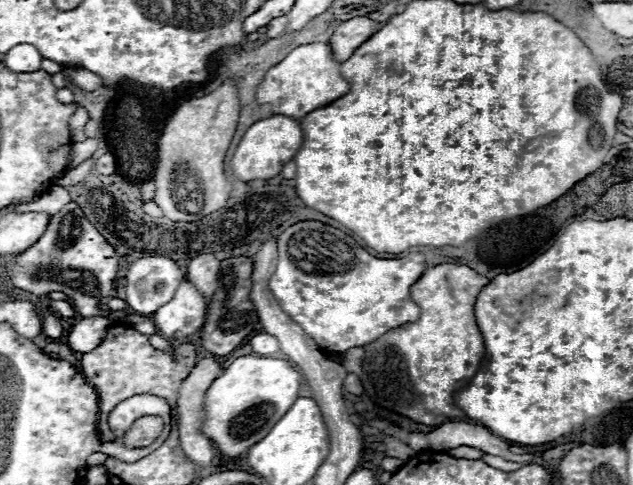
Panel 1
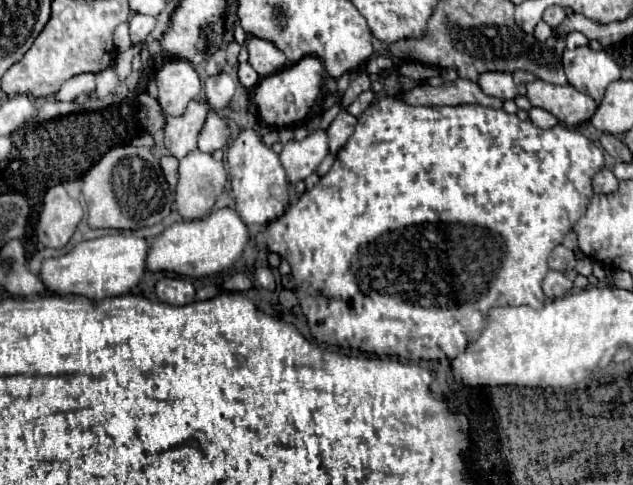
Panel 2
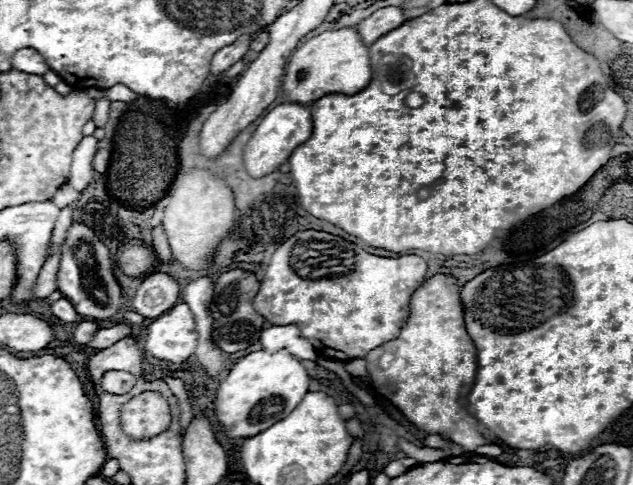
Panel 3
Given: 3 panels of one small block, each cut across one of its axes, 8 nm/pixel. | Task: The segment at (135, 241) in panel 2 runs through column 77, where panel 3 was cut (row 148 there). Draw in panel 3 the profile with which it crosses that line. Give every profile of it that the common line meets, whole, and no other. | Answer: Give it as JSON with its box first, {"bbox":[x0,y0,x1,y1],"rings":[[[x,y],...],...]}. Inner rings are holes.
{"bbox":[244,102,314,178],"rings":[[[296,102],[274,106],[270,112],[266,112],[262,116],[260,124],[256,126],[252,138],[248,140],[248,144],[244,148],[246,172],[252,178],[260,178],[260,176],[274,172],[282,162],[288,160],[288,156],[292,154],[292,150],[296,146],[300,146],[302,142],[306,142],[306,138],[310,138],[312,130],[314,130],[314,124],[312,124],[308,106],[302,106],[302,104],[296,104]]]}

